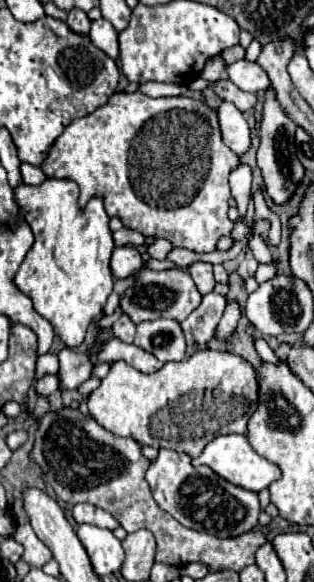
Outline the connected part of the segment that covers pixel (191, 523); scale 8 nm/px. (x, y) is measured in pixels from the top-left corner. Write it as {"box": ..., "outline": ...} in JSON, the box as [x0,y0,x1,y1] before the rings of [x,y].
{"box":[145,448,261,538],"outline":[[[161,448],[155,462],[151,462],[147,468],[145,480],[149,482],[153,500],[159,504],[159,508],[169,512],[177,522],[191,530],[207,532],[211,536],[219,534],[217,538],[231,538],[257,528],[257,518],[261,512],[257,494],[233,486],[217,476],[209,466],[195,468],[191,464],[191,456],[185,452]]]}

